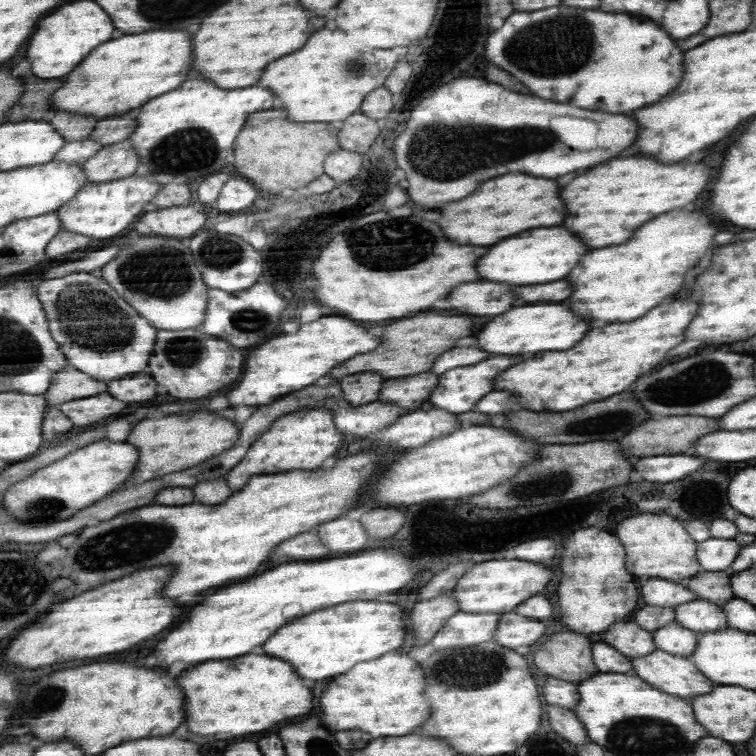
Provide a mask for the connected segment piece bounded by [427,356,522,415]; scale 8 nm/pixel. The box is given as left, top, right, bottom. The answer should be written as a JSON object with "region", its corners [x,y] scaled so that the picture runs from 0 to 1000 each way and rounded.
{"region":[[[651,471],[646,476],[638,476],[630,484],[616,484],[616,487],[601,487],[582,495],[579,511],[565,528],[575,538],[585,540],[598,545],[598,548],[608,548],[616,544],[628,542],[632,529],[651,519],[651,503],[659,492],[664,492],[667,487],[675,487],[680,479],[688,479],[690,474],[680,474],[680,471]]]}

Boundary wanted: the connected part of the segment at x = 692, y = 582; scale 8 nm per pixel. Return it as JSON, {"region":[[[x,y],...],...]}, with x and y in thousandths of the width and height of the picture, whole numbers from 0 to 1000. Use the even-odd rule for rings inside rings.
{"region":[[[931,757],[913,765],[910,778],[918,780],[923,792],[934,792],[955,802],[972,790],[966,780],[966,770],[966,762],[958,757]]]}

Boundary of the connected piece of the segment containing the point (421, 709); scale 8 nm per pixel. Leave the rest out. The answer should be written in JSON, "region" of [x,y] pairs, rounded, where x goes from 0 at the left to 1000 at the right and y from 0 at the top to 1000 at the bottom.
{"region":[[[521,862],[495,876],[479,876],[460,892],[447,892],[421,923],[429,960],[434,966],[481,966],[495,976],[503,974],[540,974],[561,958],[569,947],[569,934],[558,923],[561,892],[540,865]]]}

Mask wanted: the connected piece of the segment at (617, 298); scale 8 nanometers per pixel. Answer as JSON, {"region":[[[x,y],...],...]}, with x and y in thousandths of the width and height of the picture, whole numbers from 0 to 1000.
{"region":[[[889,278],[886,283],[865,288],[865,294],[854,294],[854,299],[823,325],[780,331],[754,360],[751,373],[759,384],[754,410],[767,415],[770,423],[796,426],[833,426],[852,418],[902,378],[905,362],[944,328],[942,315],[947,307],[950,302],[931,280]]]}

